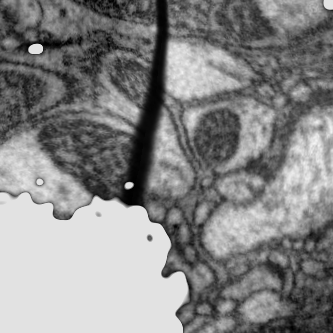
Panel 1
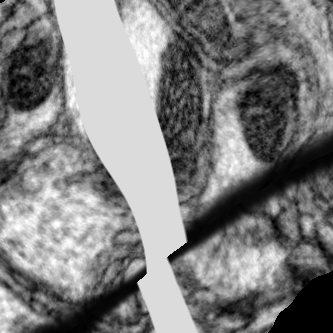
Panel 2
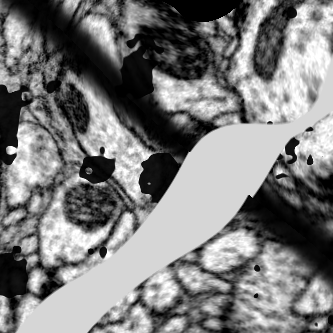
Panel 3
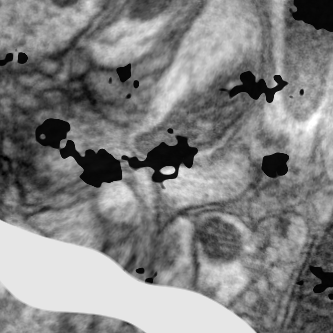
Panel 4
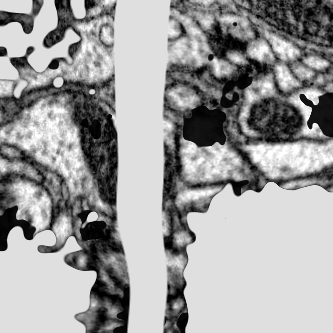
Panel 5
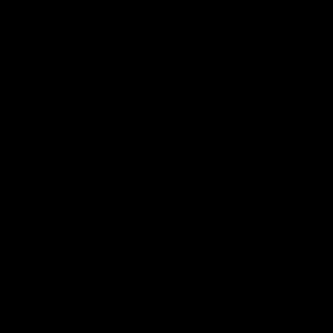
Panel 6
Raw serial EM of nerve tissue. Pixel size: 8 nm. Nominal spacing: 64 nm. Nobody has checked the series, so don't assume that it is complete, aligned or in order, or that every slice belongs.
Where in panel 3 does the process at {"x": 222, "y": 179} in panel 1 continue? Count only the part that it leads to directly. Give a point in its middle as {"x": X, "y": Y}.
{"x": 159, "y": 291}

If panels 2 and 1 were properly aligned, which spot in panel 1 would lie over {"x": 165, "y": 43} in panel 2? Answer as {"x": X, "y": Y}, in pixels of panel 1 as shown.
{"x": 47, "y": 151}

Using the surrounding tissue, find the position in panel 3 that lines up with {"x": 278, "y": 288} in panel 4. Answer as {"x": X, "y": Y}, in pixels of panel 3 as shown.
{"x": 10, "y": 221}

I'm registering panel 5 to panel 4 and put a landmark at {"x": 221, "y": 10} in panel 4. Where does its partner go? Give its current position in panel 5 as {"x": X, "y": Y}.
{"x": 24, "y": 136}

